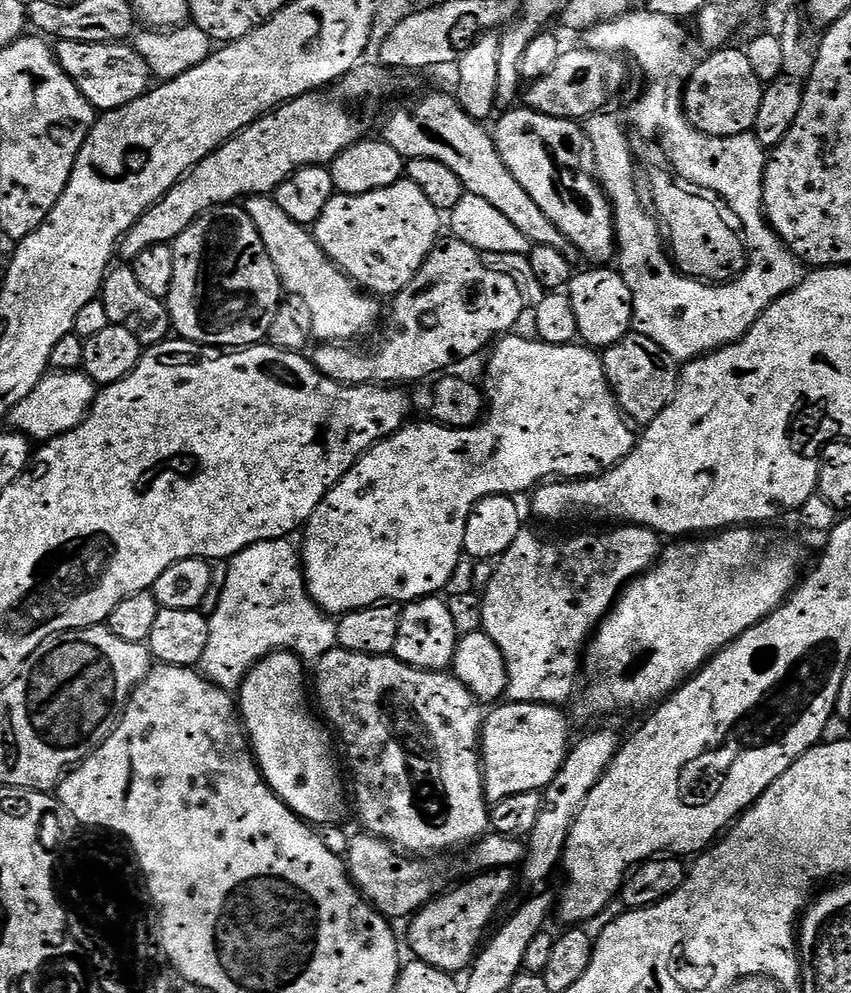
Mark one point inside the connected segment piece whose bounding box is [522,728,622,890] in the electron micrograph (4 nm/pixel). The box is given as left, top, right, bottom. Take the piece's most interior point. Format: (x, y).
(587, 760)

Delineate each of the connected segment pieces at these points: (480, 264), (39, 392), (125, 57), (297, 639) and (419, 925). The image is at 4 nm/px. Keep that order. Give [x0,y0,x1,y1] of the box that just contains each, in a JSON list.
[[310,238,526,386],[7,371,98,442],[54,40,150,113],[198,538,337,689],[407,868,518,974]]

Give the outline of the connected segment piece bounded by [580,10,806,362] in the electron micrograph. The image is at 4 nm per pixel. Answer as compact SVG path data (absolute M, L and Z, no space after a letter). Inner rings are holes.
M630 10L616 20L595 24L580 36L581 43L587 48L608 55L620 52L630 54L649 81L649 87L642 96L643 100L634 110L637 117L634 126L639 136L648 144L647 152L656 152L656 144L664 144L664 152L680 152L680 156L676 156L676 160L680 160L680 176L688 180L688 184L680 188L680 204L676 204L676 208L684 208L684 216L680 216L680 220L692 220L692 212L700 212L700 220L708 220L708 212L704 212L704 208L716 208L716 216L720 216L720 224L724 224L724 228L728 228L728 232L736 236L736 244L740 244L740 256L752 256L752 272L748 272L748 276L740 280L744 288L740 288L740 284L736 284L736 288L724 288L719 282L713 288L700 288L700 284L692 284L692 274L686 274L684 279L680 280L685 273L682 271L679 276L676 276L680 270L668 268L668 260L660 256L660 240L656 240L656 228L652 228L652 224L644 220L644 212L636 208L636 173L640 170L638 157L642 152L641 146L632 144L627 130L620 125L618 117L608 116L609 114L588 117L586 140L590 145L590 152L600 159L598 179L601 188L608 193L608 200L612 203L612 214L616 218L618 271L623 276L626 286L630 286L633 329L639 335L658 342L658 346L662 346L662 350L666 350L678 362L695 360L697 356L715 352L717 348L725 348L730 343L729 337L733 333L740 328L749 331L750 326L758 322L760 315L775 300L797 288L806 275L795 252L791 252L776 237L775 230L764 219L764 167L768 165L768 156L756 135L708 136L688 122L688 117L684 112L683 96L684 88L695 68L696 58L690 54L682 38L683 28L681 23L671 20L668 15L660 15L647 10L641 10L641 12ZM732 296L736 296L736 312L728 312L728 308L732 308L732 304L728 304Z

